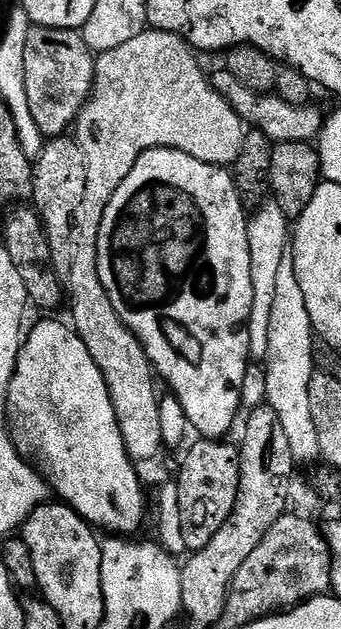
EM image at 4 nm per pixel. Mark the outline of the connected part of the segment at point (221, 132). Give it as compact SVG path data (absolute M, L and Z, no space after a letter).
M144 30L137 34L137 38L117 46L117 50L98 53L95 57L95 81L91 87L91 96L73 125L73 139L81 146L81 154L85 154L87 177L85 198L81 198L81 206L77 206L71 239L73 262L71 269L65 274L65 292L69 297L69 304L71 300L70 323L81 342L85 342L85 350L89 350L93 362L97 362L105 378L125 450L136 462L151 460L158 452L164 451L159 409L161 392L155 389L157 373L151 366L151 359L145 354L143 343L129 330L129 326L125 326L117 310L113 310L113 302L109 302L109 294L105 294L105 286L101 286L101 274L97 266L97 242L105 206L109 206L113 194L117 194L117 186L121 186L121 182L129 178L129 170L137 166L137 158L141 158L141 154L145 154L150 148L181 150L181 154L189 154L189 158L197 158L197 162L220 166L234 165L241 154L245 135L244 122L233 110L233 106L229 106L229 102L225 102L225 98L221 98L221 94L213 90L208 73L203 73L198 58L200 59L191 45L186 44L179 36L174 36L172 32L154 30Z

